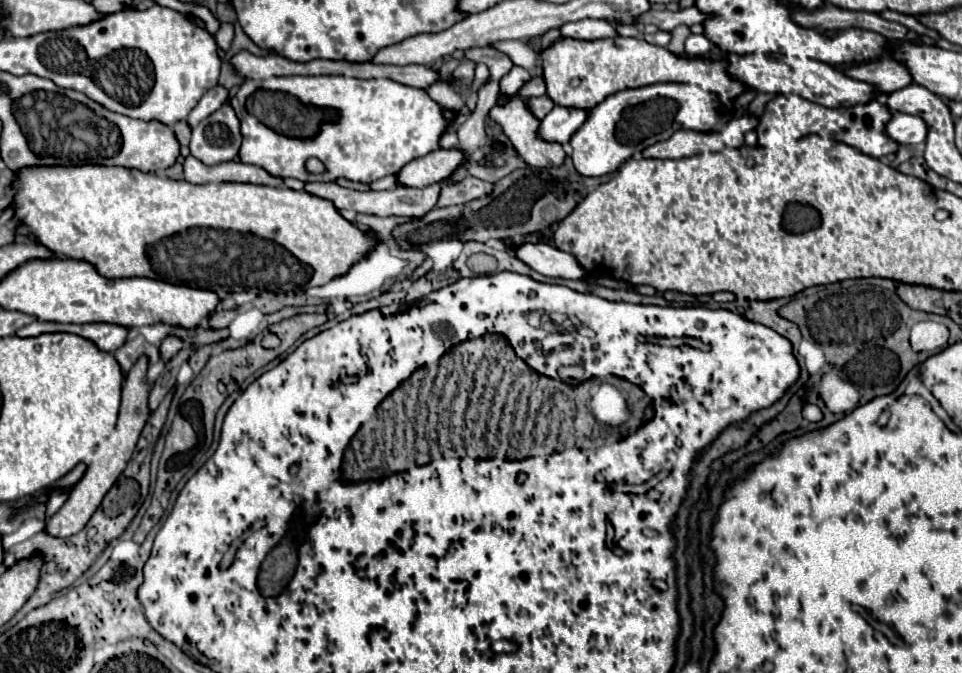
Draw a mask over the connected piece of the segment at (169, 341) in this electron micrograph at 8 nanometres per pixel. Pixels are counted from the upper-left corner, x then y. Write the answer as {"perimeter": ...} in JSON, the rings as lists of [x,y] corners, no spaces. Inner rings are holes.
{"perimeter":[[[166,337],[164,341],[162,341],[162,345],[160,345],[160,357],[162,357],[162,361],[170,361],[180,349],[182,349],[182,341],[180,339],[176,339],[176,337]]]}

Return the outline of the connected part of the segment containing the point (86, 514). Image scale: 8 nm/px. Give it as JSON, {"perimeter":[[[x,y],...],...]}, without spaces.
{"perimeter":[[[140,357],[138,363],[130,369],[130,373],[126,375],[124,383],[122,383],[122,405],[120,405],[120,415],[118,415],[118,423],[116,429],[112,431],[112,435],[108,437],[108,443],[102,443],[94,453],[92,453],[92,461],[88,465],[88,471],[84,473],[84,477],[80,479],[80,483],[70,491],[66,503],[60,507],[58,513],[54,513],[48,521],[44,531],[52,537],[70,537],[76,535],[92,517],[92,513],[98,509],[98,505],[102,503],[104,495],[108,493],[108,489],[116,483],[116,477],[124,471],[126,463],[132,457],[132,451],[136,447],[136,441],[140,437],[142,427],[146,425],[150,411],[148,411],[148,381],[146,381],[146,369],[148,369],[148,359]]]}

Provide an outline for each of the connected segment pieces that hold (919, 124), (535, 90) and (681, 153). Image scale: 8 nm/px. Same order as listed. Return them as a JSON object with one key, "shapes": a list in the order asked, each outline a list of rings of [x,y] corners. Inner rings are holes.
{"shapes":[[[[896,111],[896,113],[892,113],[892,117],[886,123],[884,131],[896,143],[908,145],[908,143],[924,143],[928,127],[920,117],[916,117],[916,115],[900,115]]],[[[532,77],[528,83],[524,83],[524,87],[520,87],[518,97],[526,99],[526,97],[540,97],[546,95],[546,83],[542,77]]],[[[676,131],[668,141],[660,141],[644,151],[644,157],[658,159],[682,159],[704,151],[718,151],[720,139],[714,139],[716,133],[694,133],[694,131]]]]}

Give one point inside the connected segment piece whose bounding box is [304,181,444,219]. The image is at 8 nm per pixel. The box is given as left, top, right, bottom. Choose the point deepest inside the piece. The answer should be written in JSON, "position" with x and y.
{"position":[399,200]}

